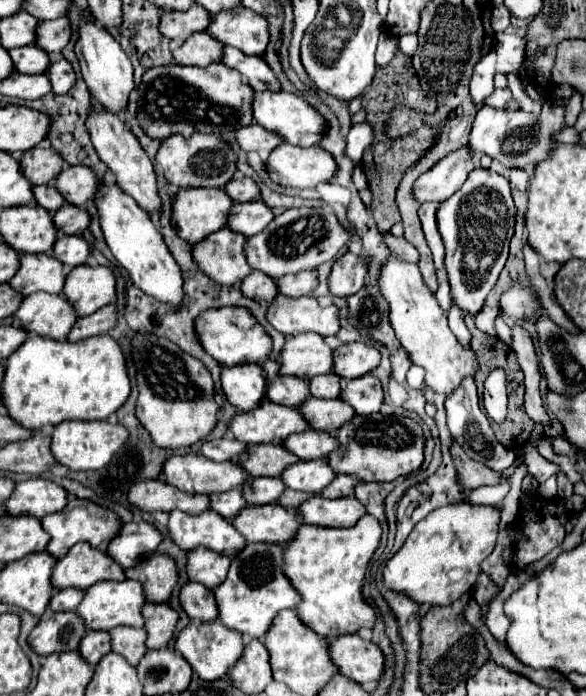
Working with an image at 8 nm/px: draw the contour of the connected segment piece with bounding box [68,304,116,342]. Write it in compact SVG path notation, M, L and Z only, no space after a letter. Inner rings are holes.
M108 304L108 306L100 308L96 314L78 318L76 326L68 334L68 340L78 342L78 340L84 340L90 336L108 334L114 326L116 326L116 304Z

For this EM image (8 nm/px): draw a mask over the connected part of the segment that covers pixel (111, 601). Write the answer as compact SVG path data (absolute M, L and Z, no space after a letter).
M126 578L122 582L98 582L90 586L76 612L86 620L86 628L92 630L112 630L116 626L144 628L144 616L140 616L142 606L144 606L144 588L140 586L140 582Z

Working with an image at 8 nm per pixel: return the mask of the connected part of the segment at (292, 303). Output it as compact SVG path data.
M278 294L266 312L268 322L282 334L318 332L322 336L334 336L340 330L340 308L322 308L314 296L288 298Z

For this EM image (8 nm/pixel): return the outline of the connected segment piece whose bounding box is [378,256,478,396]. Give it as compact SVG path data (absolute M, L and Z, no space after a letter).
M392 256L382 268L378 284L390 304L390 324L396 332L396 338L412 356L412 364L422 366L426 370L426 386L430 390L448 396L452 394L452 390L456 390L456 386L460 386L466 376L476 376L476 352L458 342L456 334L448 326L446 312L440 308L436 296L428 290L428 286L424 286L422 274L416 264L406 264Z

